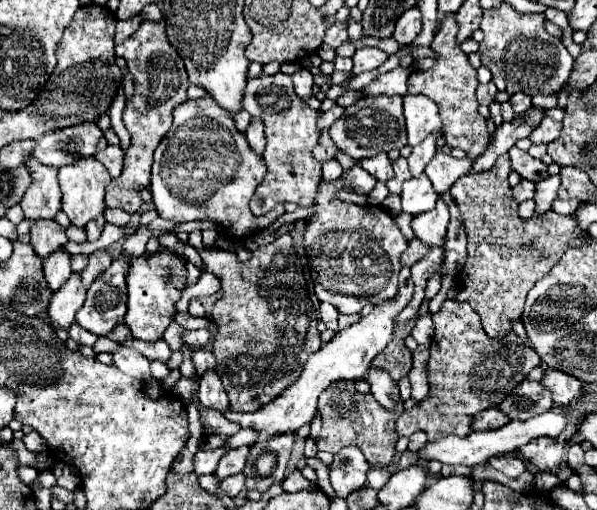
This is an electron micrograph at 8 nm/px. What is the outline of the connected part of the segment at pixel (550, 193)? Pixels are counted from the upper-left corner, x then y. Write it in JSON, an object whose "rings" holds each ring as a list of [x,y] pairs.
{"rings":[[[552,176],[536,184],[536,196],[534,196],[536,210],[534,210],[534,214],[546,214],[544,210],[538,210],[538,208],[548,208],[548,206],[552,206],[552,202],[556,200],[558,186],[560,186],[560,180],[556,180],[556,178],[552,178]]]}

